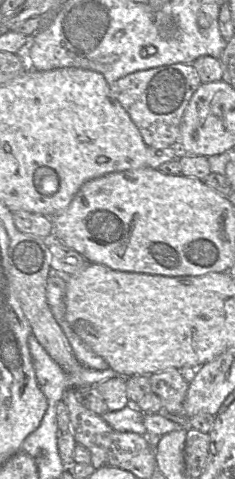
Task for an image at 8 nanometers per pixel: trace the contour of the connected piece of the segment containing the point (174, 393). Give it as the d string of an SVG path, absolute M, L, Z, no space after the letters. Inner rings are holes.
M168 368L165 371L149 376L152 393L162 400L163 408L174 415L183 414L183 402L185 400L189 382L187 382L179 370Z

